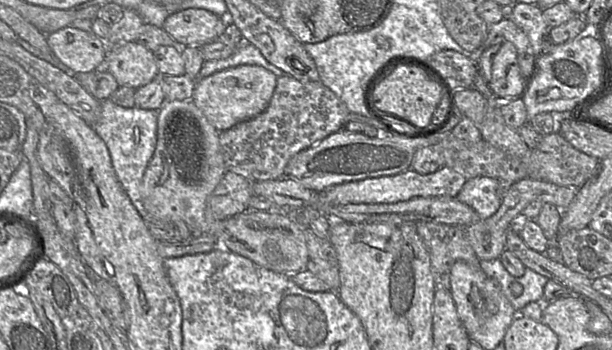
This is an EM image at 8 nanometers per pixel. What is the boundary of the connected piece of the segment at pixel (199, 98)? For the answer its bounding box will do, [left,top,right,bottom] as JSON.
[192,65,277,132]

